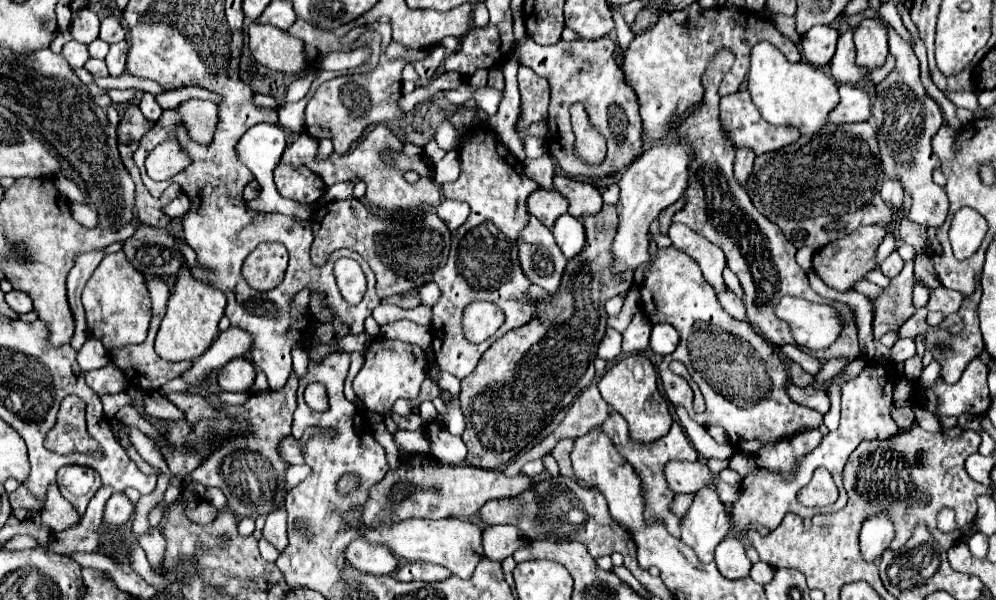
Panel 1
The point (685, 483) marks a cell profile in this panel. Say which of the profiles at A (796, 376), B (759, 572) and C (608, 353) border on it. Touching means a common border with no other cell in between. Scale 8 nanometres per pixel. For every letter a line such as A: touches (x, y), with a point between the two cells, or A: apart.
A: apart
B: apart
C: apart

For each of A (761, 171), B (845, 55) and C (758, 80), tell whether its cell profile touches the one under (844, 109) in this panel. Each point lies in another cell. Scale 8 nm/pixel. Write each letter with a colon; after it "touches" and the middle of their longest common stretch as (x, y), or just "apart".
A: touches (849, 122)
B: touches (848, 83)
C: touches (836, 105)

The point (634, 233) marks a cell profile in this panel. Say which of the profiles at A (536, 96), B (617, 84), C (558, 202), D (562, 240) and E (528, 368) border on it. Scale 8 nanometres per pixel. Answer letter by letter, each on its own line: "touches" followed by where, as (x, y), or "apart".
A: apart
B: touches (632, 161)
C: apart
D: apart
E: touches (612, 245)

